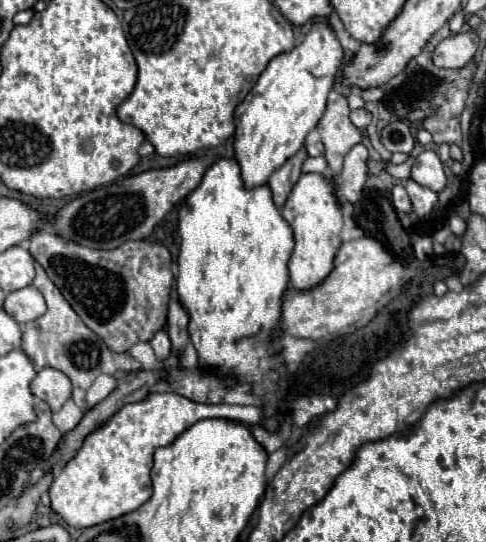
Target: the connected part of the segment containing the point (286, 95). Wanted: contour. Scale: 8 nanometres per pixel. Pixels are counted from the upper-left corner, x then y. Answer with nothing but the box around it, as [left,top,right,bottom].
[233,24,343,188]

